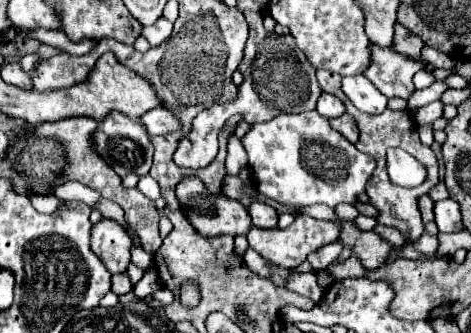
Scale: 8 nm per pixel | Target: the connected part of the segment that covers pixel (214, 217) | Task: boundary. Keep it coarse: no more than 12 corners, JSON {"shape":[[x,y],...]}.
{"shape":[[197,177],[177,185],[191,225],[203,235],[245,235],[251,215],[239,201],[211,197]]}

